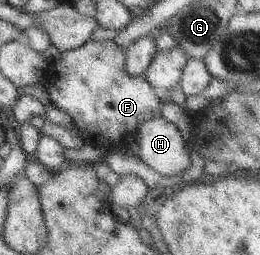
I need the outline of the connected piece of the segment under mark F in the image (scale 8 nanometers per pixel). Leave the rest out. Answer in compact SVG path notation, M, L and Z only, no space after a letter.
M115 40L87 41L83 47L61 52L59 59L47 67L41 82L51 103L71 113L78 131L105 137L123 144L127 135L137 135L140 127L153 118L162 119L160 91L143 75L132 76L125 69L126 51Z

